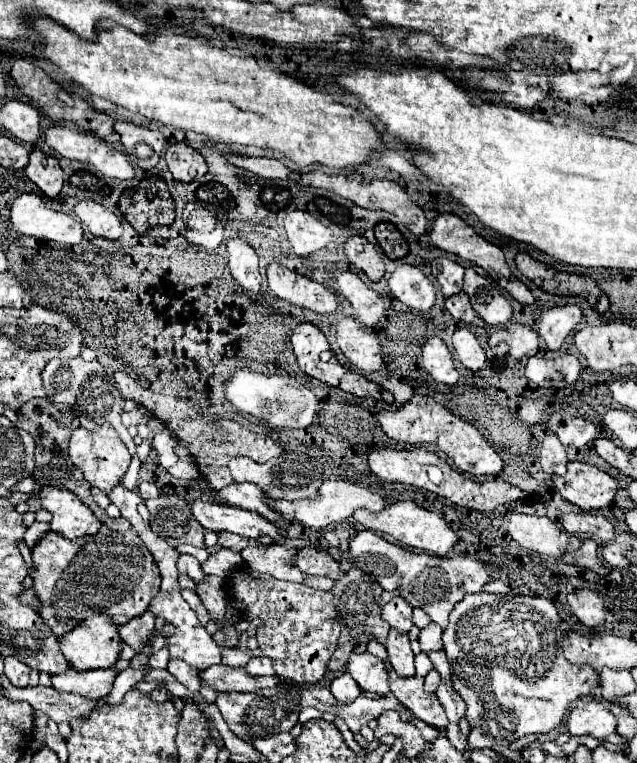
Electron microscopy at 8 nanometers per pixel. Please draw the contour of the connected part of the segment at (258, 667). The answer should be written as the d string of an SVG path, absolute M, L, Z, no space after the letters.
M266 656L252 658L252 660L244 666L244 670L246 670L246 674L250 674L250 676L274 676L272 662L270 662Z

